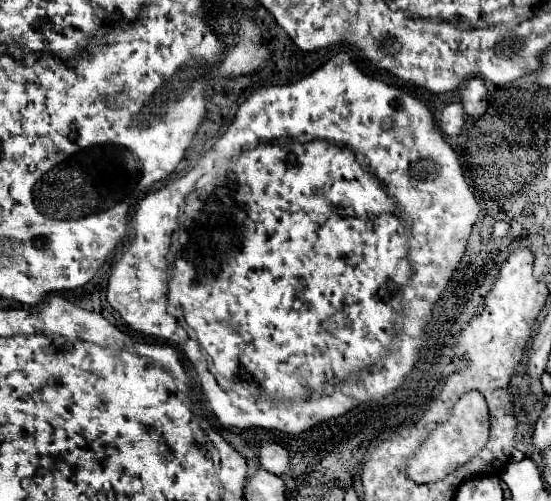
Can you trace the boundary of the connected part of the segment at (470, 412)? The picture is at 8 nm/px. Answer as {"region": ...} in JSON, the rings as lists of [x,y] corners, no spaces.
{"region":[[[469,391],[455,403],[449,421],[433,429],[433,433],[427,437],[419,453],[407,459],[407,475],[415,483],[433,483],[445,479],[449,473],[471,461],[471,457],[475,457],[485,447],[487,439],[489,439],[489,411],[485,397],[479,391]]]}

